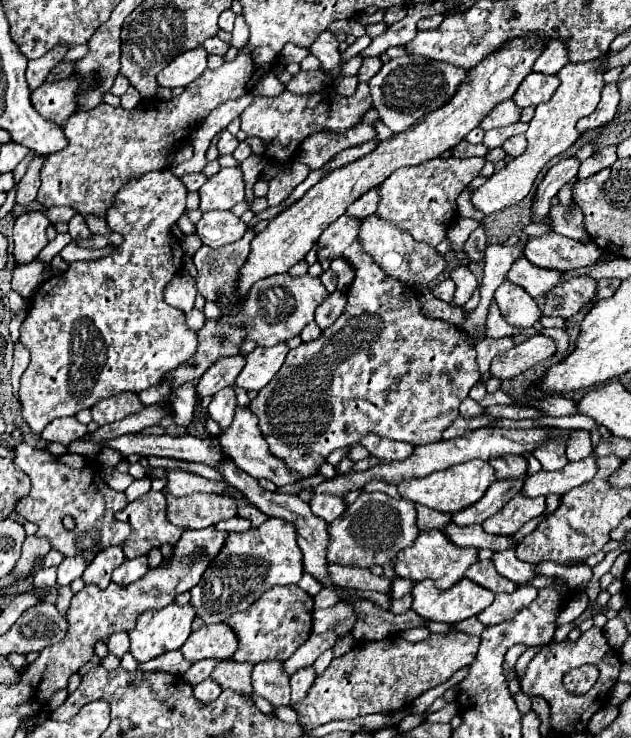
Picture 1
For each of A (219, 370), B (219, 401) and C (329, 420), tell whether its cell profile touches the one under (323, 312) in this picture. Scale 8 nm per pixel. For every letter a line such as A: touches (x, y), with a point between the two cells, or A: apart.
A: apart
B: apart
C: touches (339, 315)

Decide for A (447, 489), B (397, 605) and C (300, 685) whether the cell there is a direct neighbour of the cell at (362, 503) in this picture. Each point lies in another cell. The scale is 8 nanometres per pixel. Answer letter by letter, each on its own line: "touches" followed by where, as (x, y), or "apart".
A: touches (409, 499)
B: apart
C: apart

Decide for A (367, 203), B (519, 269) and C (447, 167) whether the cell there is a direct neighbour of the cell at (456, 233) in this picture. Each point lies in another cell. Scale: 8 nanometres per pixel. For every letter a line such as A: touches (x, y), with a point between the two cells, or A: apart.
A: apart
B: apart
C: touches (449, 225)

